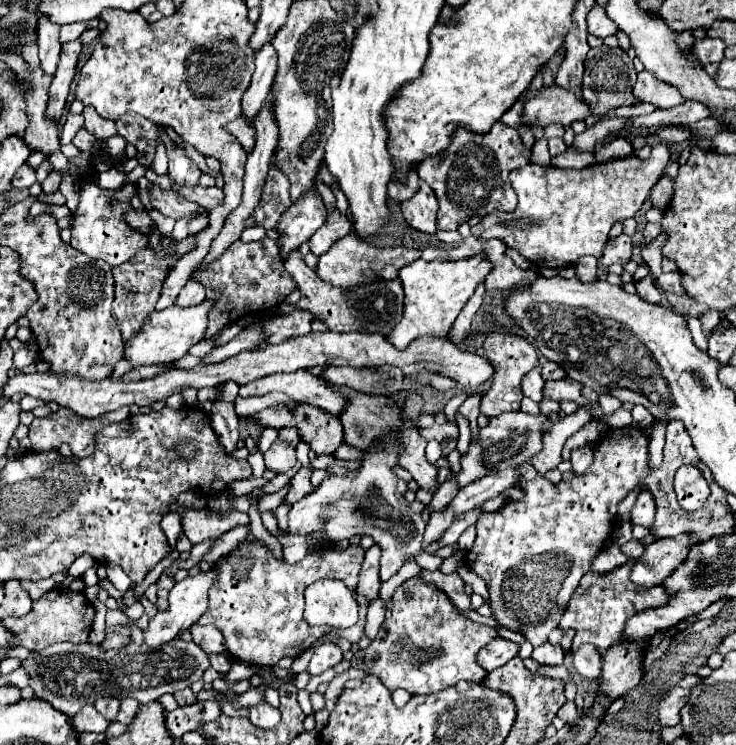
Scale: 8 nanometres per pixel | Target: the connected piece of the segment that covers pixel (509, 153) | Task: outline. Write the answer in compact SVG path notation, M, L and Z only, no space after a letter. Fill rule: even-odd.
M496 121L492 125L492 129L488 133L484 133L484 135L472 133L472 131L464 129L464 127L456 129L452 133L452 137L450 137L448 149L444 149L438 155L430 155L428 159L424 159L418 165L420 179L424 179L434 189L434 193L438 197L438 203L440 203L438 229L458 229L458 225L462 225L464 221L468 221L474 215L484 217L484 215L490 215L492 211L514 211L516 203L518 203L518 197L516 197L516 193L514 193L514 189L512 189L512 185L508 181L508 173L512 169L530 165L532 163L530 157L532 157L532 151L522 143L518 131L504 125L502 121Z

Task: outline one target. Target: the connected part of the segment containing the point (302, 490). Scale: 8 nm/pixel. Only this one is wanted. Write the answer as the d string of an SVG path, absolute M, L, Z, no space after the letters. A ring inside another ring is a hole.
M300 443L296 447L296 457L300 463L302 463L302 469L292 477L292 481L290 481L290 493L286 495L286 499L284 499L284 503L288 503L288 505L292 505L292 503L296 503L298 499L302 499L302 495L308 495L314 487L312 487L312 483L310 483L310 458L308 452L310 452L310 446L306 445L306 443Z

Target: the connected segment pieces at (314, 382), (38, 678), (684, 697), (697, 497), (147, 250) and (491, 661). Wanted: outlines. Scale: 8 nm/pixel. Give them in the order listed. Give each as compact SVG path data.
M294 371L290 375L286 373L274 373L266 375L254 383L240 387L240 397L252 397L252 395L266 395L270 391L282 391L294 401L316 405L332 415L340 415L342 407L346 405L344 397L336 393L326 381L320 381L320 377L314 377L310 371Z
M172 639L170 643L164 643L162 647L148 647L144 643L142 651L140 647L132 647L132 651L122 651L122 649L108 649L104 651L98 643L54 643L46 647L40 653L32 653L26 661L22 661L22 667L30 673L30 687L34 689L36 697L48 701L54 709L62 711L68 717L74 717L84 705L94 705L98 697L116 697L116 699L126 699L132 697L140 701L142 705L156 701L158 697L166 693L176 693L184 687L190 687L198 679L202 679L204 669L210 667L208 655L196 645L196 643L186 643L182 639Z
M686 675L686 679L682 679L674 689L670 689L670 693L658 705L658 717L660 717L662 725L672 727L672 725L680 723L680 711L688 703L692 687L696 687L702 681L704 679L698 675Z
M682 465L676 471L674 489L676 489L678 503L684 509L702 507L710 495L710 487L708 487L708 481L704 479L702 471L692 465Z
M150 243L138 251L138 255L134 255L134 259L130 259L130 263L122 263L118 267L114 267L114 283L116 283L116 299L112 303L112 315L122 331L122 339L128 341L132 339L146 323L146 319L150 317L150 313L154 313L154 305L160 297L160 289L164 279L168 277L170 269L174 267L174 263L170 259L158 261L154 257L154 251L150 247Z
M498 637L494 639L494 643L488 643L486 647L482 647L482 651L478 653L478 663L482 663L482 667L490 673L502 667L504 663L508 663L512 657L516 657L518 651L520 651L520 645Z

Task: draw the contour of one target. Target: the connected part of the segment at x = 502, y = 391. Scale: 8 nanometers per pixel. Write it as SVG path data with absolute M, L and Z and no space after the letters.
M502 331L502 333L490 333L490 335L486 335L484 351L486 351L486 357L488 357L492 363L498 363L498 375L494 375L490 391L482 397L480 411L482 411L484 415L488 415L488 417L500 415L500 413L504 413L504 411L518 411L518 409L520 409L520 401L522 401L522 397L524 397L522 391L520 391L520 379L522 379L534 365L538 365L538 351L536 351L536 347L534 347L526 337L514 335L514 333L510 333L510 331Z

